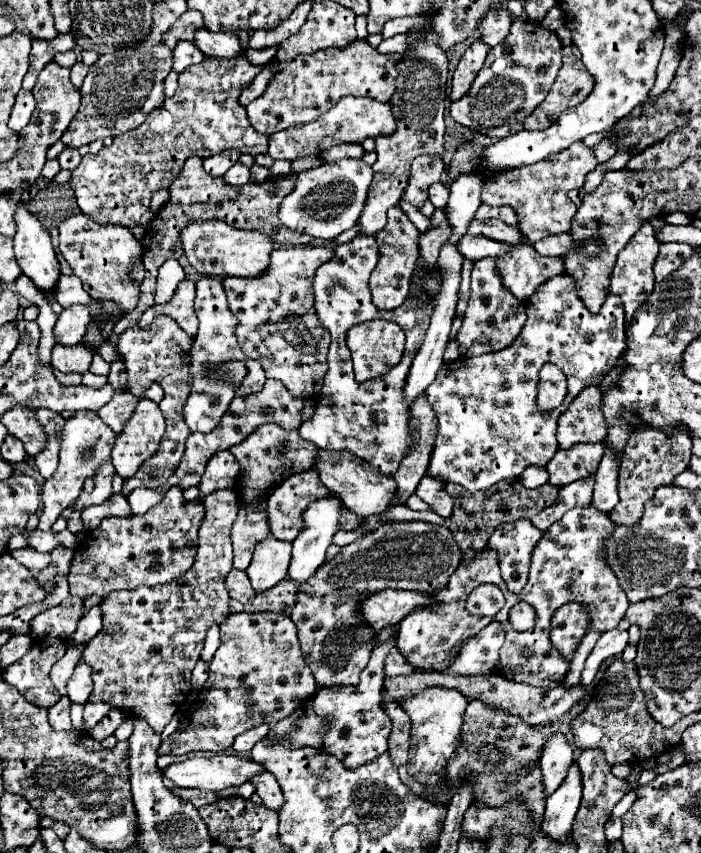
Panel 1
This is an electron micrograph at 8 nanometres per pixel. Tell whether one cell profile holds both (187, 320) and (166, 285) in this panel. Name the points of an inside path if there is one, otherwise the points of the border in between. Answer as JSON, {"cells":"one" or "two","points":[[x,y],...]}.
{"cells":"two","points":[[155,304],[169,303],[172,300],[172,297],[174,297],[174,293],[176,292],[177,286],[182,281],[184,281],[184,279],[187,279]]}

